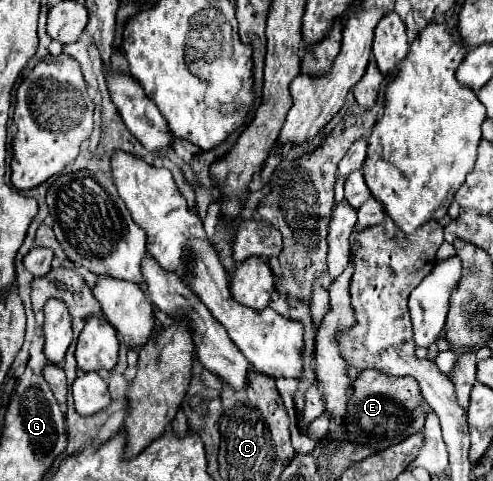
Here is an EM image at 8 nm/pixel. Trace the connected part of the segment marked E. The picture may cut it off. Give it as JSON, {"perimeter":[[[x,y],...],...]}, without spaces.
{"perimeter":[[[362,370],[358,378],[352,384],[354,394],[348,398],[348,410],[344,416],[344,428],[346,428],[346,438],[354,444],[368,446],[374,452],[380,452],[410,434],[420,432],[424,426],[424,408],[428,404],[422,402],[420,388],[416,380],[410,376],[384,376],[382,372],[372,372],[372,370]]]}

